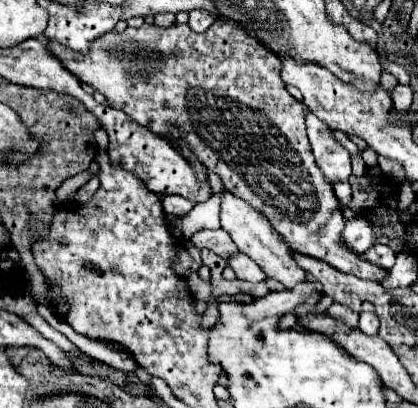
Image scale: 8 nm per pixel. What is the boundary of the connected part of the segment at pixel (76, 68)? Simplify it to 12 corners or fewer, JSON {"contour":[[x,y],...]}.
{"contour":[[238,23],[48,51],[362,279],[282,61]]}

